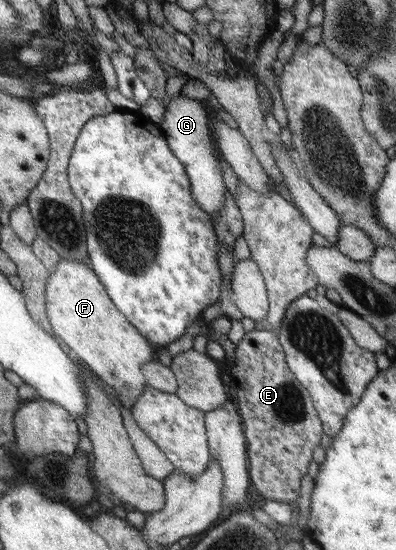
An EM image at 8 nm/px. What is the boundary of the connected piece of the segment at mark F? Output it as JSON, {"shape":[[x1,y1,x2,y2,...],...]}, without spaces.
{"shape":[[59,260,45,287,48,318,63,346,87,371,117,390,119,401,131,409,147,386,143,364,151,362,153,347,109,298,108,290,87,261]]}

